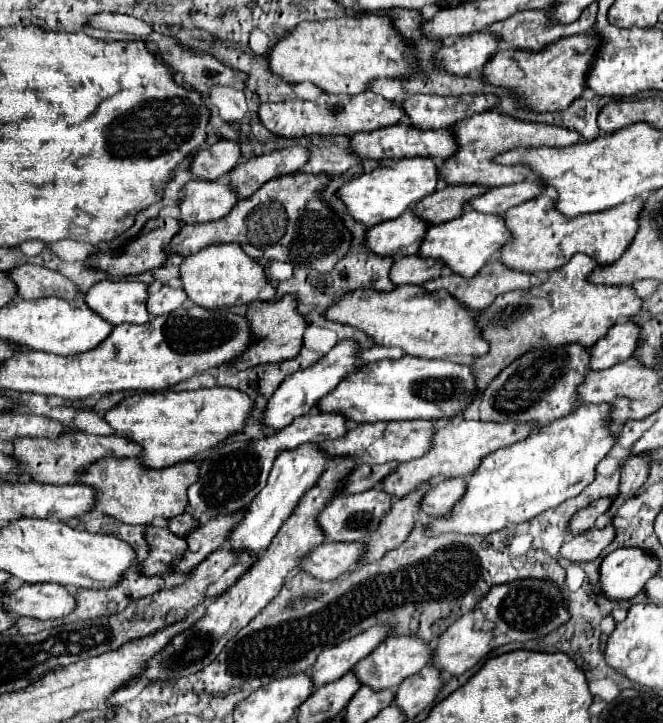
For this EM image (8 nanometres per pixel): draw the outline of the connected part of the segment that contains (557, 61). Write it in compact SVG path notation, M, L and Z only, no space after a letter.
M583 34L573 38L561 38L559 42L549 44L541 52L497 48L493 58L489 58L487 66L481 70L481 78L491 86L509 90L517 100L521 100L521 94L527 96L527 108L533 112L565 110L585 90L585 78L595 58L597 46L599 42L593 34Z

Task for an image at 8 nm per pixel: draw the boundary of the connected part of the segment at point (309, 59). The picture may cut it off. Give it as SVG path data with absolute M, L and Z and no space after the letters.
M343 16L319 22L301 22L285 40L279 40L269 52L269 70L285 82L311 82L327 94L359 94L367 90L367 84L375 78L397 78L411 76L415 72L413 48L409 48L403 38L391 26L385 16Z

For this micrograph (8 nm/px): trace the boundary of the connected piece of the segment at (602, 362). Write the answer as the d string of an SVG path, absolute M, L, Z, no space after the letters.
M633 322L615 324L605 334L605 338L601 338L601 342L597 342L589 350L589 354L591 354L589 368L607 370L607 368L615 366L617 362L627 360L635 352L637 340L639 340L639 328Z

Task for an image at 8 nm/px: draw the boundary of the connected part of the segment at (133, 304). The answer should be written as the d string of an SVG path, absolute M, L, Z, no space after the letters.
M101 280L89 294L85 294L87 306L99 314L111 326L117 324L145 324L149 322L149 312L145 306L147 284L141 282L115 282Z

